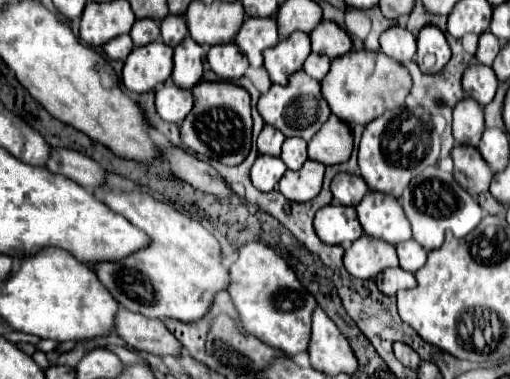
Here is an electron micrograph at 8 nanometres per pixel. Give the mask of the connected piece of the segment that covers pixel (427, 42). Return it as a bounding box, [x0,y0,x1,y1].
[417,25,451,73]

